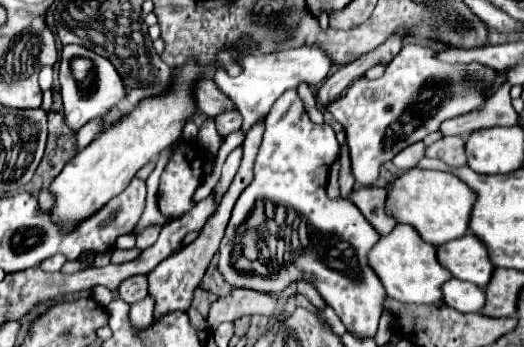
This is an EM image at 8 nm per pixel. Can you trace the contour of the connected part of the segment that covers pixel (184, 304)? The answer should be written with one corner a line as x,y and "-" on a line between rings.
258,122
258,126
252,126
252,130
246,134
246,140
244,140
244,144
242,144
244,156
242,156
240,168
238,168
238,172
236,172
232,184
230,184
230,190
228,190
226,196
222,198
222,202
220,202
220,206
218,206
214,218
210,218
210,226
206,226
206,234
200,234
192,244
180,248
178,254
176,254
176,252
170,254
170,258
166,258
166,262
160,262
160,264
148,274
148,294
154,298
154,320
156,320
156,322
158,322
164,314
170,314
170,312
174,312
174,310
178,310
178,308
186,308
186,310
188,310
188,306
190,306
190,302
192,302
192,292
194,292
194,288
200,284
200,280
202,280
202,276
204,276
204,272
206,272
206,268
208,268
208,264
210,264
210,260
212,260
212,256
214,256
216,250
218,250
218,244
220,244
222,234
224,234
224,230
226,230
226,226
228,226
228,220
230,220
230,212
232,212
232,208
234,208
234,202
236,202
236,198
242,194
242,190
248,186
248,182
250,182
250,178
252,178
252,166
254,166
254,158
256,158
256,154
258,154
258,146
260,146
260,142
262,142
262,130
264,130
264,126
262,126
262,122

